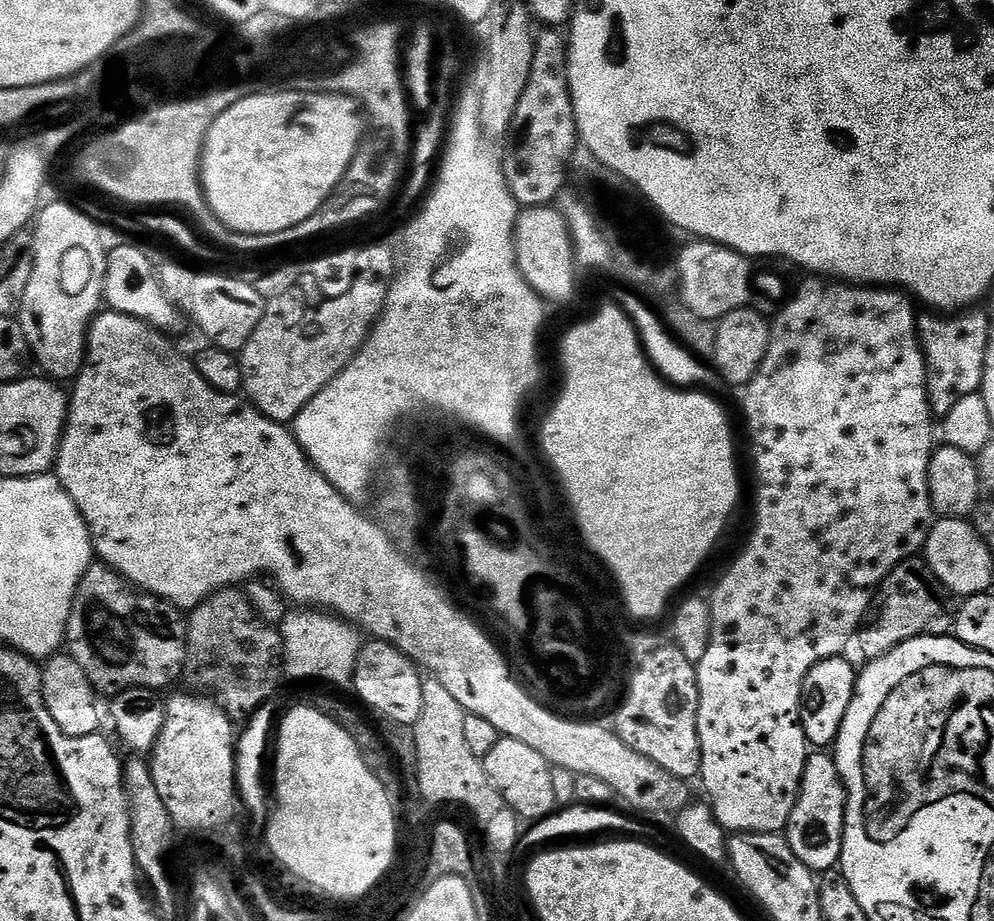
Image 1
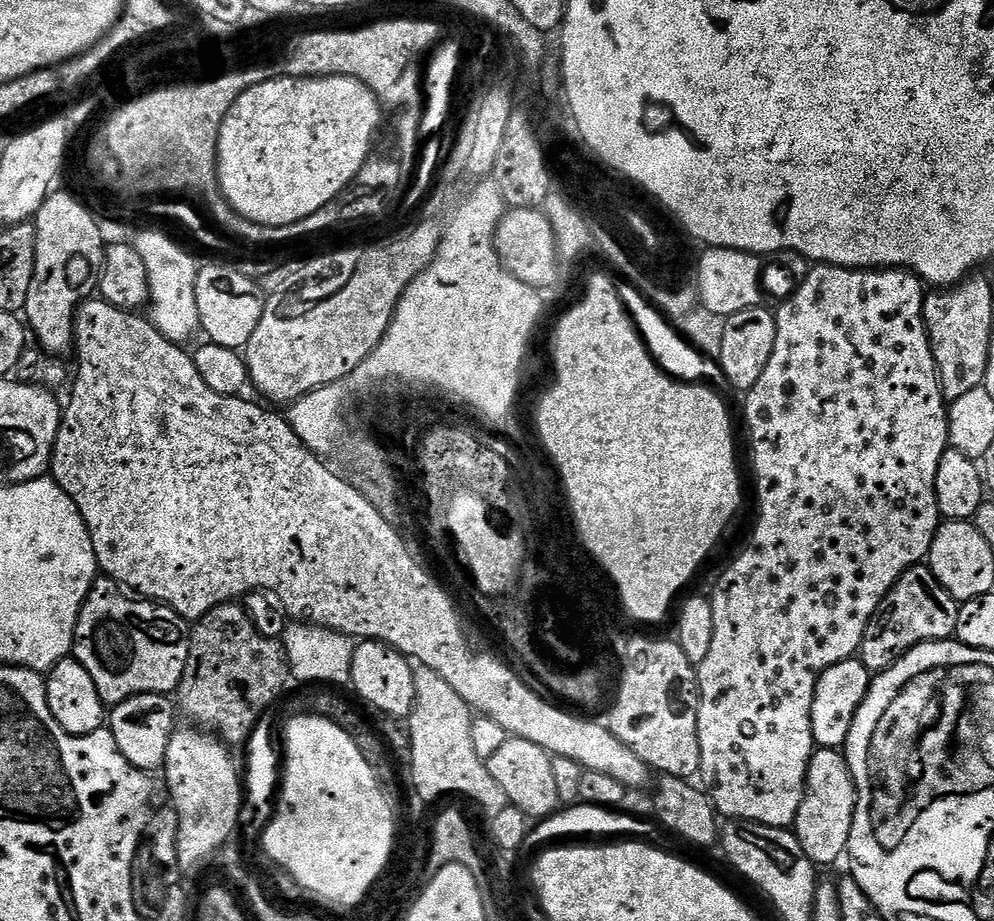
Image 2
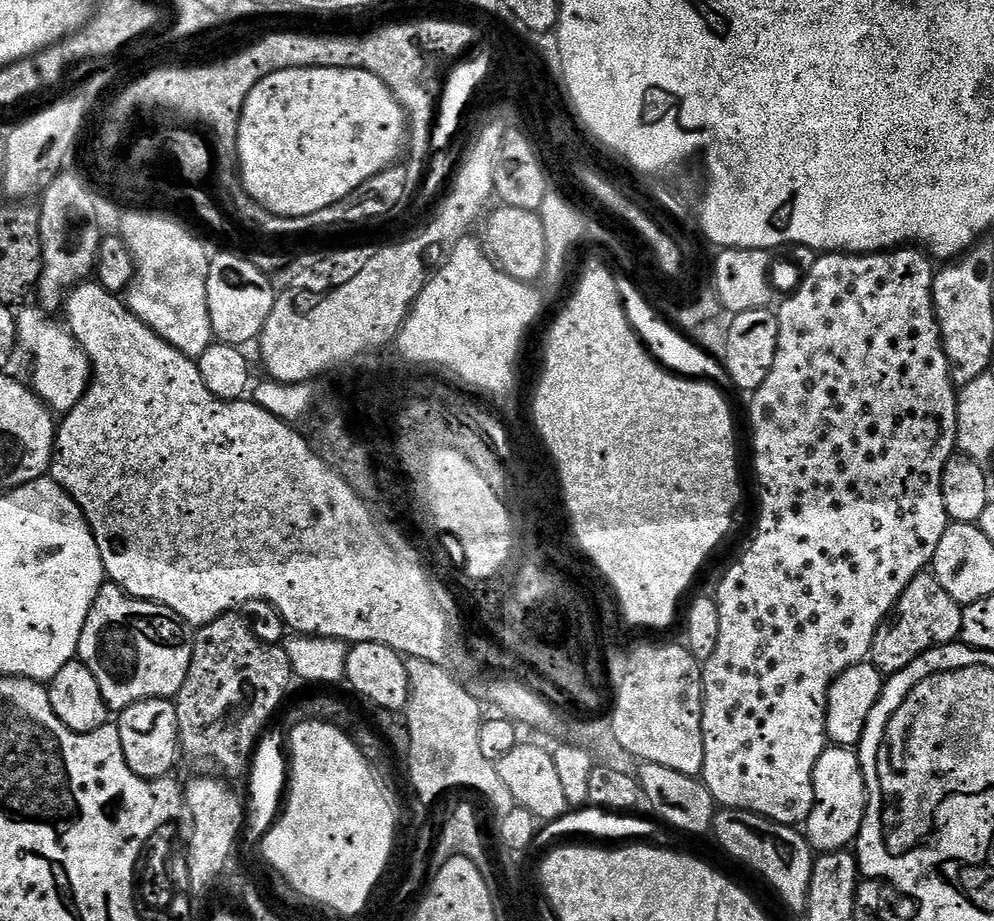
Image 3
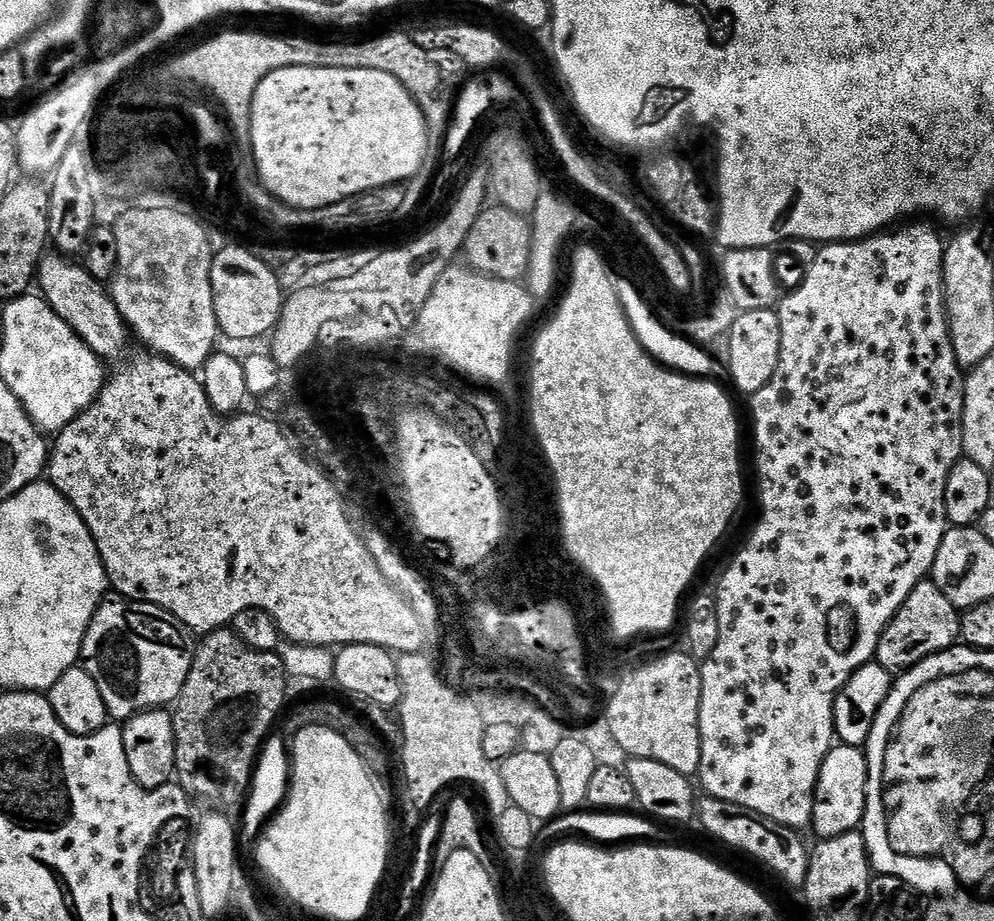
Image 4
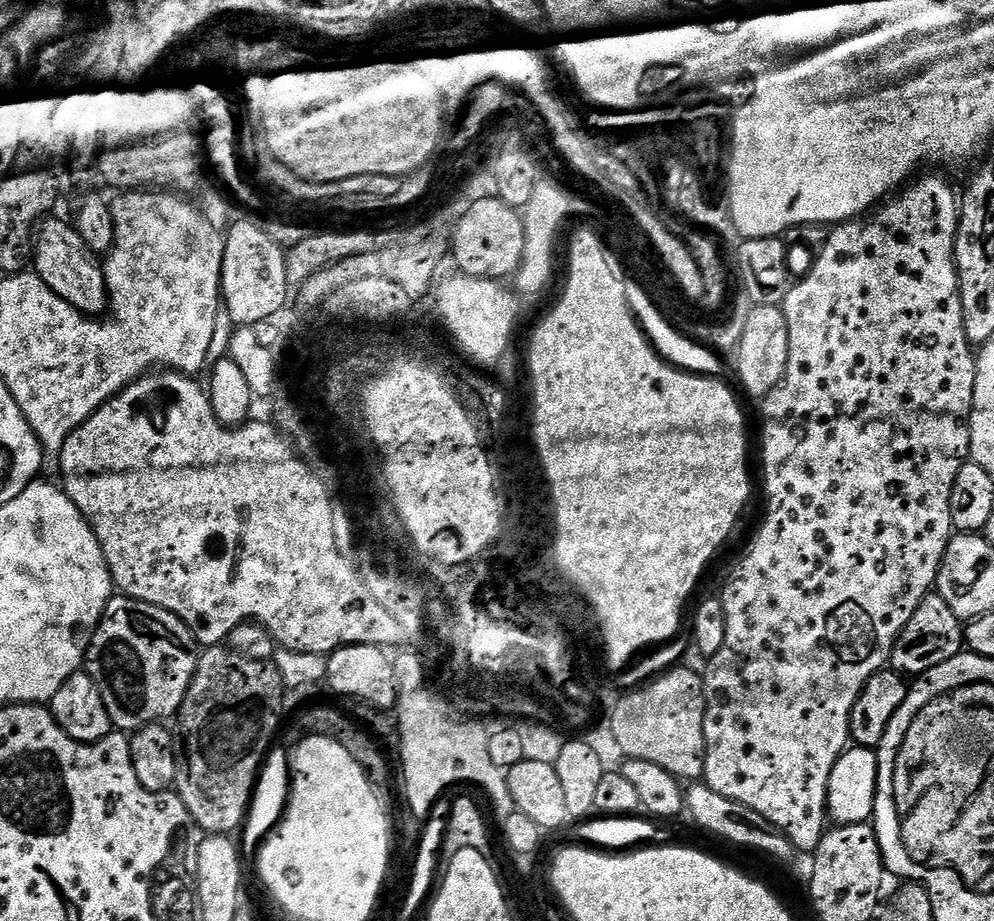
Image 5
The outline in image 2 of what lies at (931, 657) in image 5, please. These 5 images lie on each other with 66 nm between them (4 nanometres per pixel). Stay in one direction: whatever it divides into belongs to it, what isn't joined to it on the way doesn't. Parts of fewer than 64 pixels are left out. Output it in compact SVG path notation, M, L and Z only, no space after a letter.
M923 563L907 568L894 582L886 598L878 606L878 610L870 618L866 626L866 634L862 634L862 642L858 658L873 674L884 672L906 650L918 646L922 642L935 640L951 640L956 635L960 604L934 578L932 569Z

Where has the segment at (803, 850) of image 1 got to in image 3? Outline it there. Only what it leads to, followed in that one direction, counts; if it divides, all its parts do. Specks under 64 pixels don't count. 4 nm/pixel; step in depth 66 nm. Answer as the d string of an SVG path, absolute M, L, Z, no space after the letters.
M825 747L814 766L814 806L802 828L813 853L843 852L855 845L864 814L869 809L870 789L864 785L863 778L857 753L853 749Z

